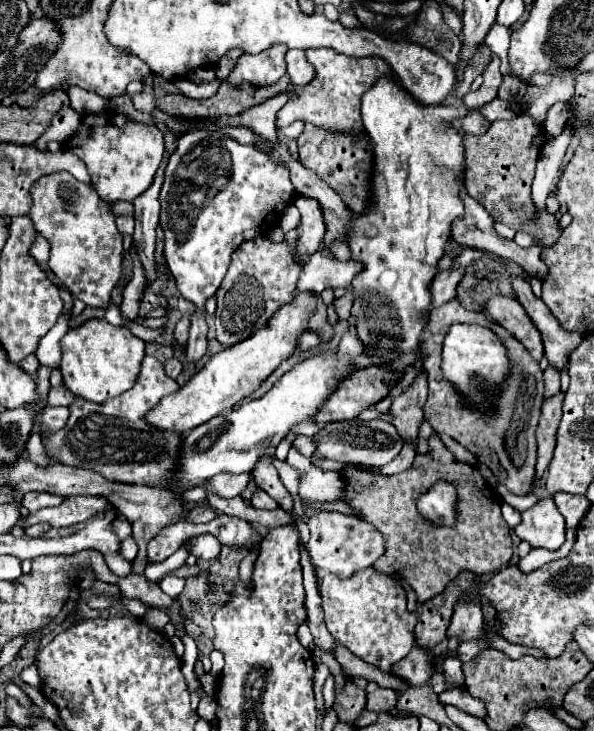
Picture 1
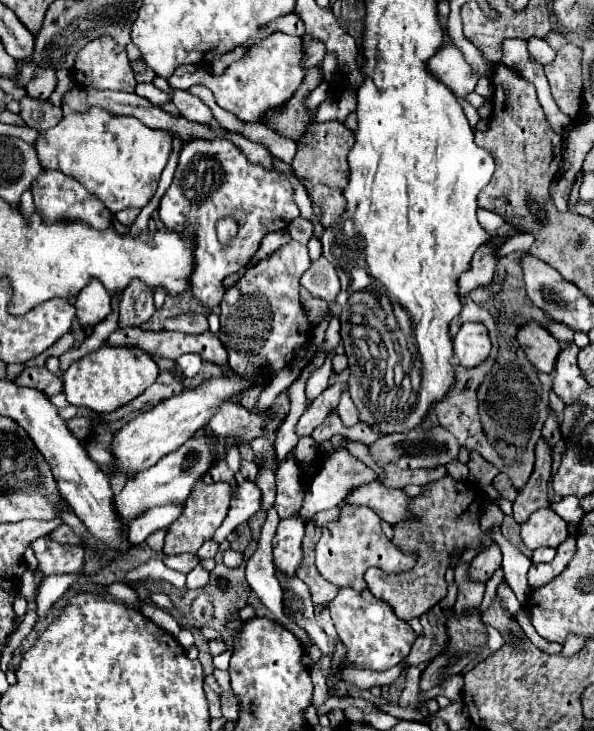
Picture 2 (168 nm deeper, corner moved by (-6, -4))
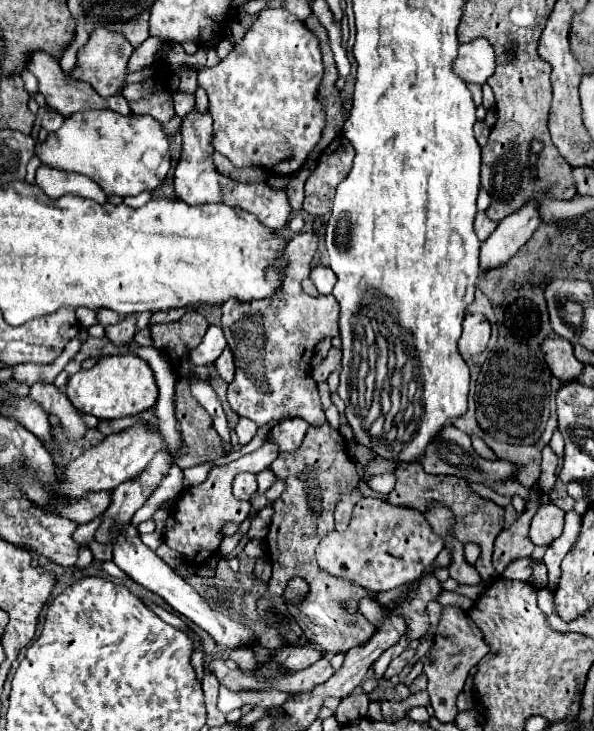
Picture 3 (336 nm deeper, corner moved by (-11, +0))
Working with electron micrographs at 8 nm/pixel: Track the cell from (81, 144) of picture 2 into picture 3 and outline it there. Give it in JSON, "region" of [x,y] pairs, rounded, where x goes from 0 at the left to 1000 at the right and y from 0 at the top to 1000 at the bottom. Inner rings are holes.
{"region":[[[141,152],[128,155],[114,163],[108,163],[108,171],[81,187],[74,196],[61,196],[61,212],[71,223],[118,234],[118,237],[138,237],[152,242],[158,250],[168,253],[168,259],[178,267],[232,267],[239,261],[259,261],[279,242],[286,231],[286,207],[283,207],[283,187],[273,179],[273,171],[249,160],[249,157],[202,157],[189,152]]]}

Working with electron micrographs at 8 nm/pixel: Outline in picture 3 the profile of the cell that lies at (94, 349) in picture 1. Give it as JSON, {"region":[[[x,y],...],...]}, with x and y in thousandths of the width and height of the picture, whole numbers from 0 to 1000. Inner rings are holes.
{"region":[[[222,483],[172,488],[155,505],[138,505],[114,518],[111,540],[135,565],[165,573],[202,573],[253,562],[266,549],[266,529],[249,497]]]}

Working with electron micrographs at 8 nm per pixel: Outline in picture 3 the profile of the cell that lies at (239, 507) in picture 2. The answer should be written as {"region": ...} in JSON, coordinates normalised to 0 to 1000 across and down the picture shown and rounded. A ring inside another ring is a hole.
{"region":[[[424,647],[397,650],[397,655],[391,661],[391,669],[394,669],[394,680],[397,683],[418,685],[421,677],[431,672],[431,650],[424,650]]]}

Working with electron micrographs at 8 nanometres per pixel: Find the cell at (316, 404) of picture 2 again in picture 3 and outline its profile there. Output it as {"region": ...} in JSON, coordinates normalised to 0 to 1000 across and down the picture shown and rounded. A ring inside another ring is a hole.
{"region":[[[481,573],[455,587],[448,603],[468,609],[468,614],[478,620],[492,620],[505,611],[515,590],[519,579],[512,573]]]}

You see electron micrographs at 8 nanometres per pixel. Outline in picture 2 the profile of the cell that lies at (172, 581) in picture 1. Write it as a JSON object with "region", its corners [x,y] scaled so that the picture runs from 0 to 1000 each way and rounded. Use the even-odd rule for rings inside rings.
{"region":[[[333,772],[313,787],[313,803],[316,806],[335,806],[343,803],[354,791],[354,781]]]}

